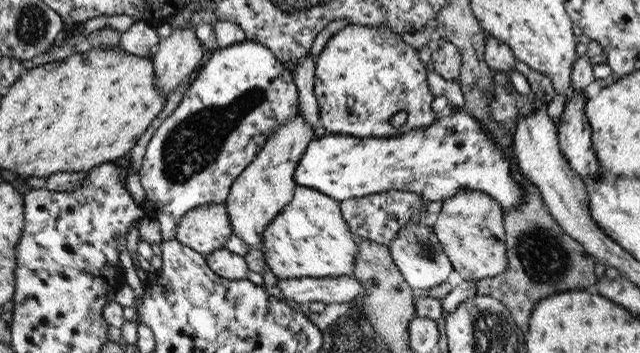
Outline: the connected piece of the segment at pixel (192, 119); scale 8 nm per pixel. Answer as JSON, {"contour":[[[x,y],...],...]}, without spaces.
{"contour":[[[248,39],[230,47],[217,48],[214,52],[210,53],[206,58],[203,66],[199,68],[198,76],[195,81],[189,85],[186,93],[183,95],[180,104],[172,112],[172,114],[162,122],[160,127],[154,132],[143,158],[142,169],[139,171],[140,181],[144,191],[146,191],[146,201],[144,207],[146,209],[156,209],[156,219],[161,225],[162,242],[176,238],[177,224],[182,221],[182,217],[196,207],[208,205],[208,203],[222,203],[226,202],[230,189],[234,180],[252,163],[256,155],[260,153],[260,149],[266,145],[268,137],[282,125],[286,125],[288,121],[292,121],[298,115],[299,95],[298,89],[295,85],[293,74],[286,69],[285,65],[276,59],[276,56],[261,43],[250,41]]]}

